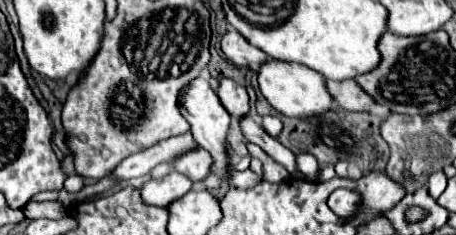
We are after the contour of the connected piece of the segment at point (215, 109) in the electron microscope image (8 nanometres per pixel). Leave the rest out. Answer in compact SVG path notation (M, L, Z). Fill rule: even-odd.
M196 77L194 81L190 81L190 85L186 89L182 89L182 93L180 93L180 111L186 117L186 121L190 123L190 133L194 135L196 143L200 147L204 147L206 151L210 151L210 155L214 159L212 173L218 175L220 181L230 187L228 175L232 169L232 159L230 159L228 141L226 141L228 127L230 127L230 115L226 113L226 109L222 109L222 103L220 103L218 95L212 91L210 83L204 81L202 77Z

